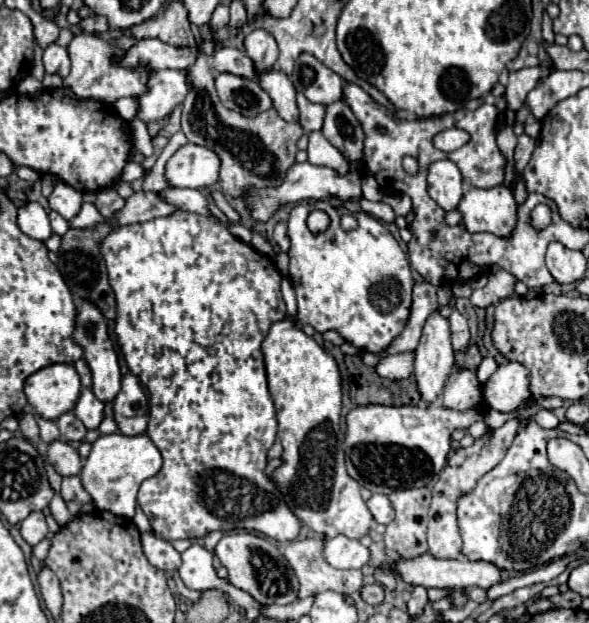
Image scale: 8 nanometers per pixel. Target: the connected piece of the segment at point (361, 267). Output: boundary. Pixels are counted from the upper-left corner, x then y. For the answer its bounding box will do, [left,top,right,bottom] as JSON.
[289,201,413,353]

